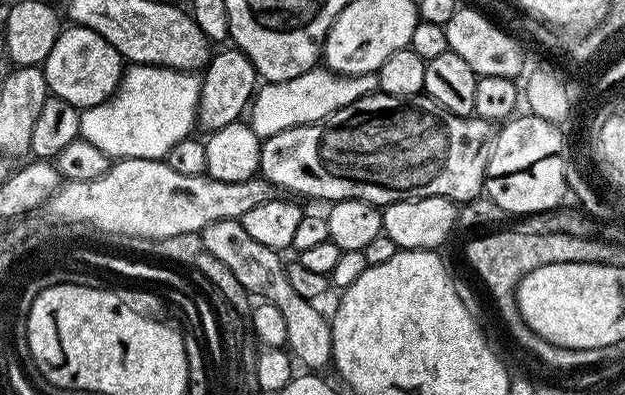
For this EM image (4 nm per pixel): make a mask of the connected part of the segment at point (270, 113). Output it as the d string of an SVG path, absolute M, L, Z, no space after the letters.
M325 67L309 69L304 75L296 75L291 81L271 81L257 90L256 96L248 110L248 124L256 135L263 139L280 135L292 127L311 125L322 121L328 115L364 99L370 93L379 92L378 79L373 73L343 77L332 73Z

